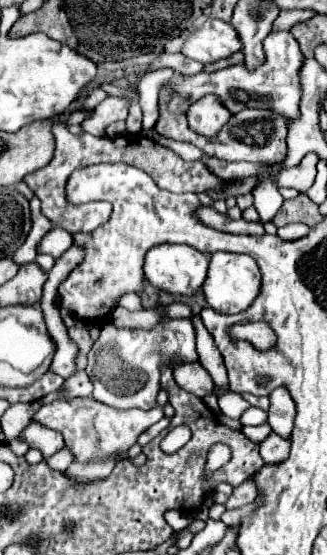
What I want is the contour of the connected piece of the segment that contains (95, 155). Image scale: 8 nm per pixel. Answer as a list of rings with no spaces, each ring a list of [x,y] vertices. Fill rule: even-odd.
[[[58,122],[52,126],[52,134],[54,134],[54,158],[42,170],[30,172],[24,178],[24,182],[40,198],[42,214],[48,220],[52,220],[54,224],[58,224],[60,228],[66,228],[68,232],[92,232],[96,226],[107,222],[112,213],[112,205],[106,201],[81,205],[68,202],[66,194],[64,194],[64,186],[66,186],[68,176],[76,168],[86,168],[86,166],[100,164],[100,162],[126,162],[126,164],[132,164],[132,166],[144,170],[146,174],[150,174],[154,178],[154,182],[168,192],[200,194],[208,188],[218,190],[224,184],[224,180],[220,180],[212,172],[208,172],[208,168],[202,162],[186,162],[172,150],[168,150],[168,148],[160,146],[158,142],[154,142],[146,136],[140,136],[140,134],[122,134],[122,136],[114,136],[114,138],[108,138],[108,136],[96,138],[90,134],[74,136],[68,132],[68,128],[64,124],[58,124]]]

